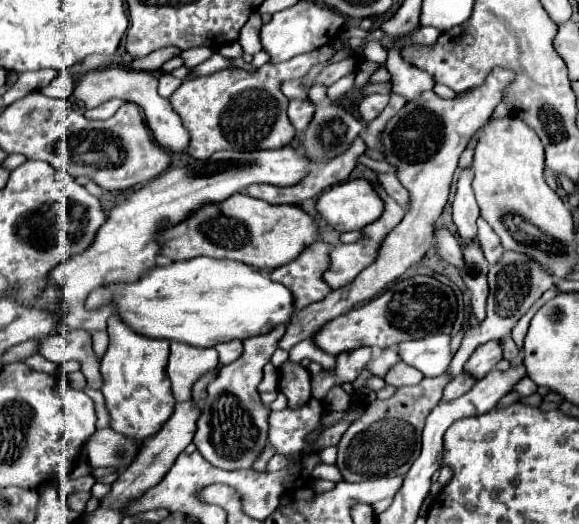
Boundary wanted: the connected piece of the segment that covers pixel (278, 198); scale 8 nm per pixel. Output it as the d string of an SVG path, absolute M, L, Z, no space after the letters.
M357 138L345 154L333 158L331 162L319 168L313 168L313 174L309 174L305 182L299 182L289 190L281 190L279 186L249 186L247 194L272 205L301 204L307 198L319 196L325 188L345 182L357 164L357 156L361 156L363 152L365 152L365 142L363 138Z

